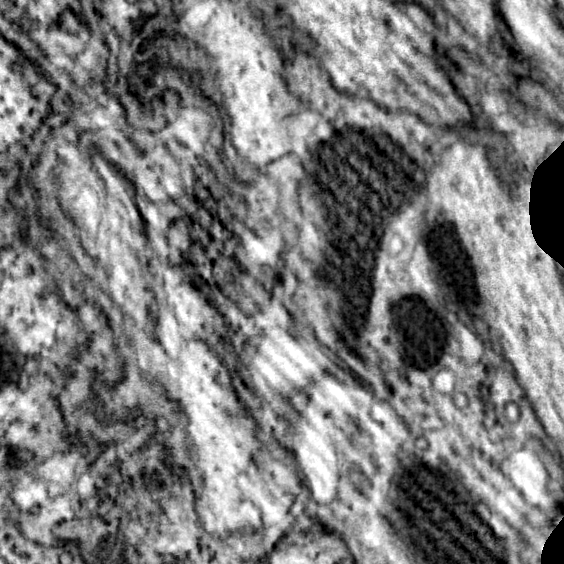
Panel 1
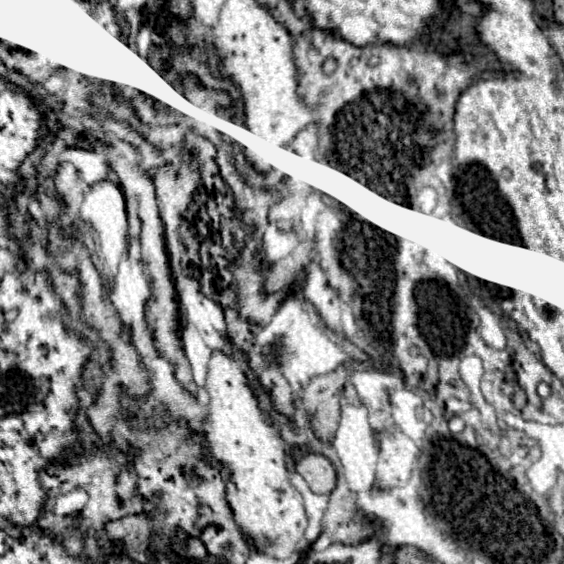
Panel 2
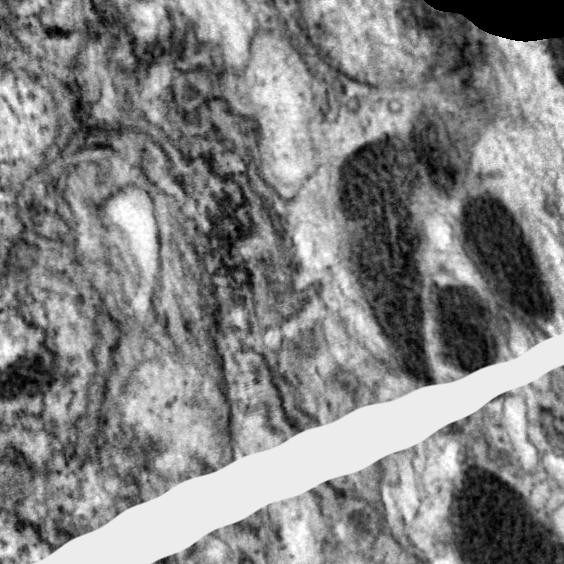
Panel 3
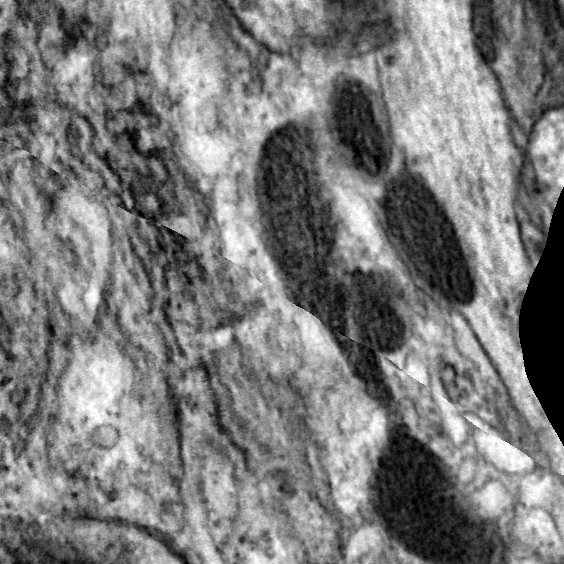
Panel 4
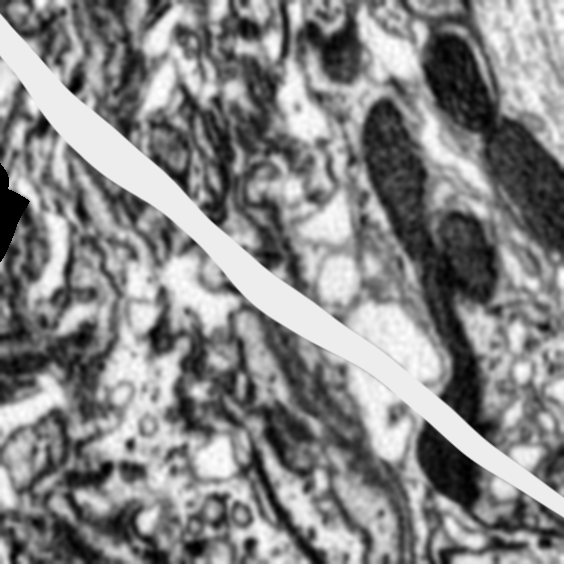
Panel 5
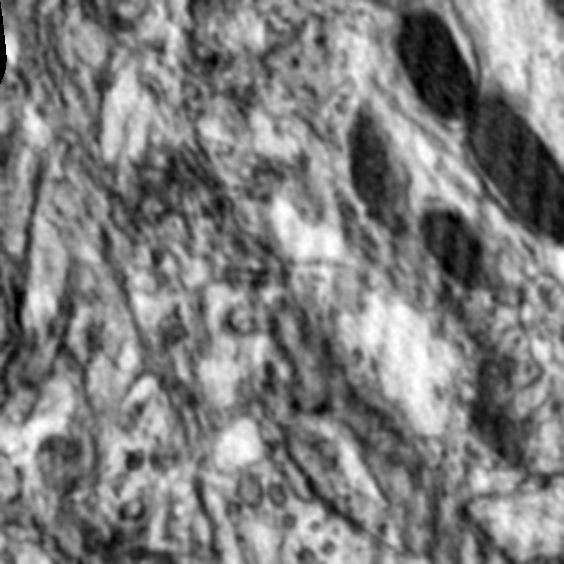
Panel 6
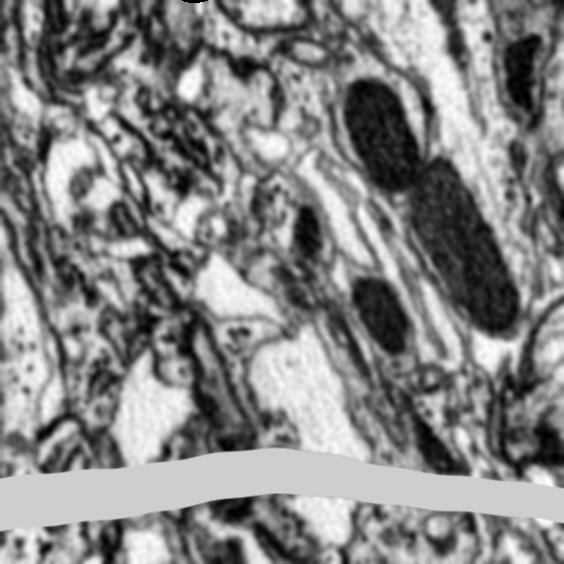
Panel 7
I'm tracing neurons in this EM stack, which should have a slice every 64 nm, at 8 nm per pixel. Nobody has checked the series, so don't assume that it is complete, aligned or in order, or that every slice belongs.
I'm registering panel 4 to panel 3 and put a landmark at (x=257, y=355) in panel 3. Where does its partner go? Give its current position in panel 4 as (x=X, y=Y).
(x=207, y=352)

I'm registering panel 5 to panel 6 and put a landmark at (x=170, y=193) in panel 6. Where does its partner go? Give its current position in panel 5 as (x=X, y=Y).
(x=179, y=159)

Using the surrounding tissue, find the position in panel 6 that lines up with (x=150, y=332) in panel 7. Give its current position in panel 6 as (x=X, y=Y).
(x=219, y=284)

